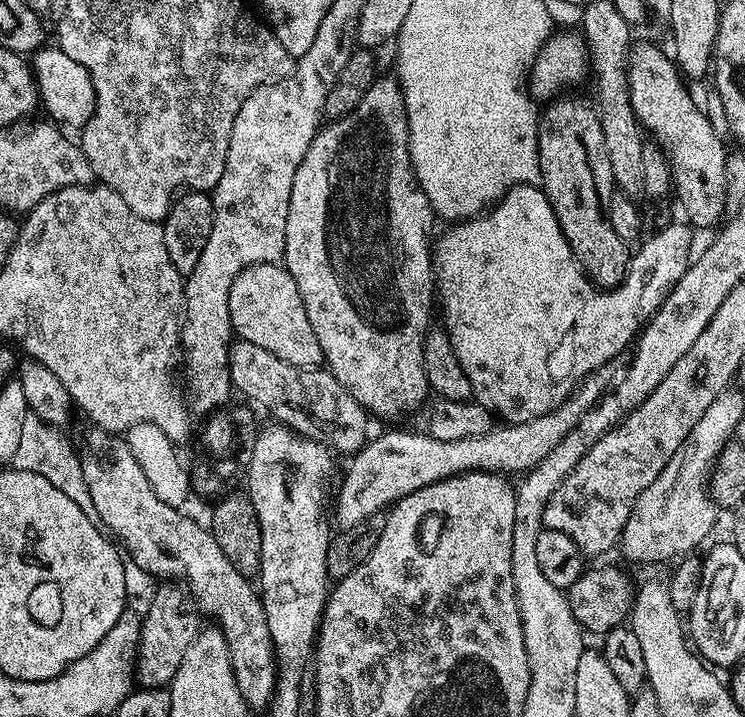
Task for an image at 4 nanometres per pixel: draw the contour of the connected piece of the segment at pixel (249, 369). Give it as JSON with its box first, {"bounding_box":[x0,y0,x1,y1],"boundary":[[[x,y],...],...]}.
{"bounding_box":[228,339,369,454],"boundary":[[[237,339],[228,349],[228,357],[233,389],[241,392],[245,401],[261,404],[273,421],[283,422],[292,431],[319,440],[337,453],[355,454],[368,443],[369,413],[323,367],[299,368],[287,364],[278,354],[270,354],[270,350],[262,350],[262,346],[242,339]]]}

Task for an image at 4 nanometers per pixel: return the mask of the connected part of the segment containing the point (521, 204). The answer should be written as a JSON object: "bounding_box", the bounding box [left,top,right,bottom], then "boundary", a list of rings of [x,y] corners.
{"bounding_box":[434,184,694,424],"boundary":[[[519,184],[516,188],[509,190],[501,200],[493,204],[483,214],[445,227],[448,229],[441,234],[440,241],[437,244],[435,241],[434,244],[434,284],[438,289],[439,307],[440,304],[444,307],[443,331],[448,333],[450,346],[454,346],[454,354],[458,354],[458,362],[462,366],[462,370],[466,370],[466,378],[470,378],[475,403],[480,404],[485,410],[495,414],[499,419],[501,416],[501,421],[509,424],[530,422],[530,418],[538,418],[542,414],[553,412],[575,390],[577,384],[589,372],[597,372],[600,368],[611,365],[613,363],[611,360],[628,343],[629,347],[639,337],[644,325],[660,309],[662,302],[670,294],[672,287],[679,282],[682,274],[686,274],[686,270],[690,266],[690,257],[693,255],[692,235],[694,235],[694,232],[687,223],[684,224],[672,224],[669,228],[662,229],[657,236],[650,237],[648,241],[645,239],[639,245],[641,248],[637,252],[635,249],[631,253],[628,261],[626,282],[616,288],[607,290],[596,287],[588,279],[588,275],[584,273],[584,267],[578,263],[576,255],[570,250],[570,242],[566,242],[566,238],[562,234],[562,226],[558,226],[558,218],[554,214],[547,196],[537,185]]]}

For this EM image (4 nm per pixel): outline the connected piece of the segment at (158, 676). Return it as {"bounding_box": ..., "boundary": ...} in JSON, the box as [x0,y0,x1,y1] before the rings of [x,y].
{"bounding_box":[134,582,202,687],"boundary":[[[164,582],[157,587],[154,603],[142,618],[140,646],[134,657],[134,680],[139,687],[171,685],[174,674],[178,674],[178,666],[182,666],[182,658],[186,658],[186,650],[190,650],[194,638],[200,633],[202,620],[197,612],[187,588],[176,582]]]}

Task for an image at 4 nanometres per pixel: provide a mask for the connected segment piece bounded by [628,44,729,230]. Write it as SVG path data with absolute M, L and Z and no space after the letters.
M652 44L638 48L631 53L628 66L628 93L636 119L640 121L641 129L648 134L653 132L655 143L667 150L674 192L677 197L680 195L680 204L689 216L691 227L699 230L712 228L716 223L719 225L726 216L726 162L729 153L724 150L724 140L688 93L689 85L676 67L675 59Z

